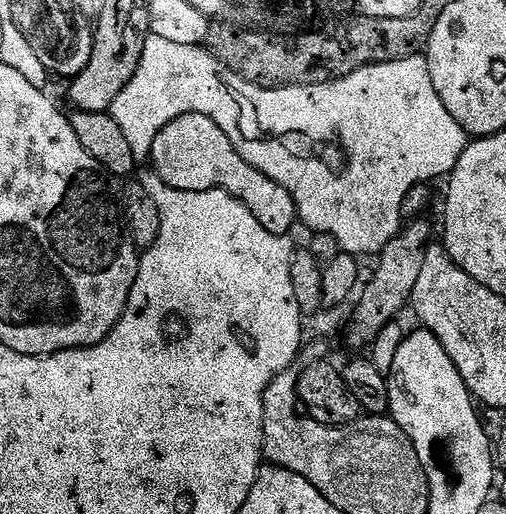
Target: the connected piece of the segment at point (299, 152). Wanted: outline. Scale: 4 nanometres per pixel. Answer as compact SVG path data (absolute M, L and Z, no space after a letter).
M150 35L143 47L143 59L139 63L139 71L135 71L135 75L127 83L127 87L123 87L119 99L115 99L111 112L115 123L119 123L119 127L123 130L123 135L127 138L131 151L138 159L144 158L144 153L146 156L147 147L153 146L155 135L163 127L167 127L167 123L181 118L185 113L207 115L207 119L212 119L219 126L219 131L223 131L223 135L227 135L227 139L231 139L235 151L239 155L243 155L243 159L247 159L247 163L251 163L256 169L263 171L263 175L267 175L267 179L275 179L275 183L279 183L279 187L287 187L291 199L295 199L297 215L302 226L305 224L313 233L326 232L328 235L333 235L338 240L338 247L341 251L354 255L362 255L361 253L376 255L383 247L387 247L387 243L391 243L391 239L395 239L395 235L400 233L403 228L401 204L407 196L407 191L411 191L411 187L422 183L433 183L436 177L448 178L449 174L453 172L455 163L459 163L459 155L463 155L467 144L467 135L463 131L463 127L459 127L459 123L455 123L455 119L451 119L451 111L447 111L447 107L443 107L443 99L439 99L439 95L435 91L435 83L431 83L429 58L425 55L359 67L359 71L351 71L351 75L347 75L343 79L328 81L322 85L292 85L282 89L264 89L239 78L239 75L224 67L223 63L219 63L219 59L215 59L209 54L208 49L200 45L183 46Z

